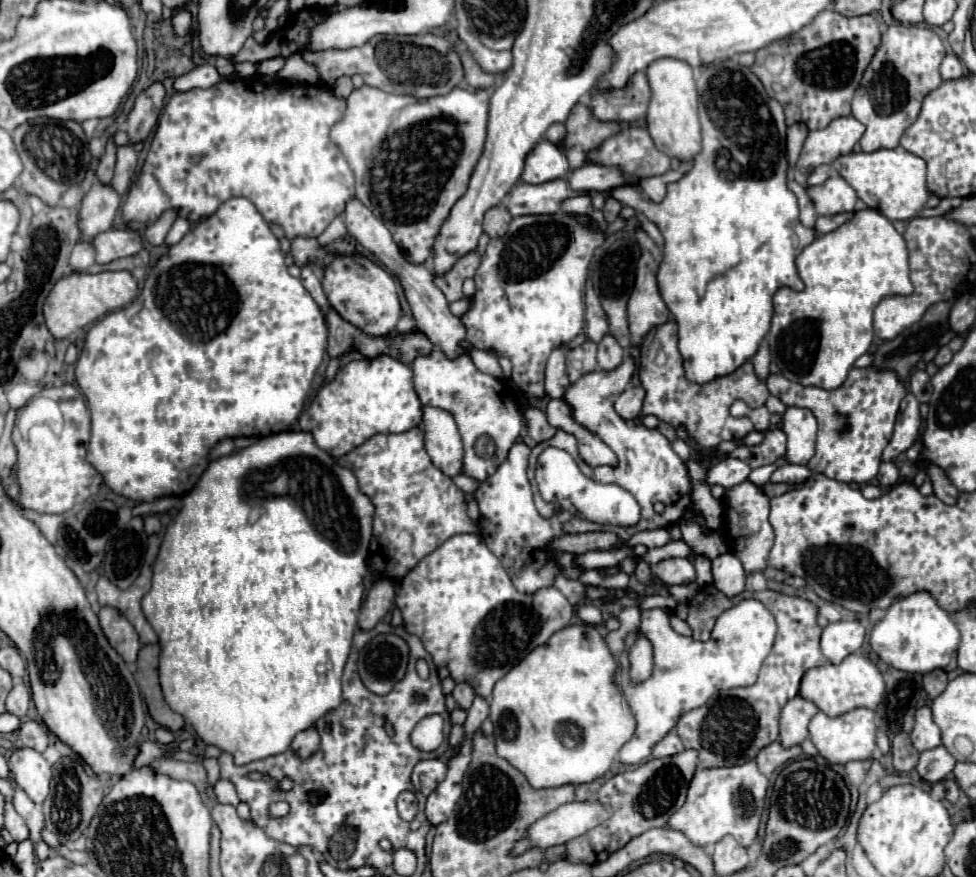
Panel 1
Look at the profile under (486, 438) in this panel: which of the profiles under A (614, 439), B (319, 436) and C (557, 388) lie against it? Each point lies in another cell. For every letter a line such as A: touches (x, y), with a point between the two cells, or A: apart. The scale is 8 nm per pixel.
A: apart
B: touches (414, 386)
C: apart

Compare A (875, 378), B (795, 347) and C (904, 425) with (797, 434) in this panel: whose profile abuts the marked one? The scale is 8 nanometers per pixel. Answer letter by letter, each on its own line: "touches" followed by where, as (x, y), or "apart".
A: touches (816, 423)
B: apart
C: apart

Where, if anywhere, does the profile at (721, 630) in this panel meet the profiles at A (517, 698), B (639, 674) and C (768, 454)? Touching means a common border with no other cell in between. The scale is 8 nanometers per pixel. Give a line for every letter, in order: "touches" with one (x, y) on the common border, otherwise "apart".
A: touches (632, 715)
B: touches (653, 661)
C: apart

